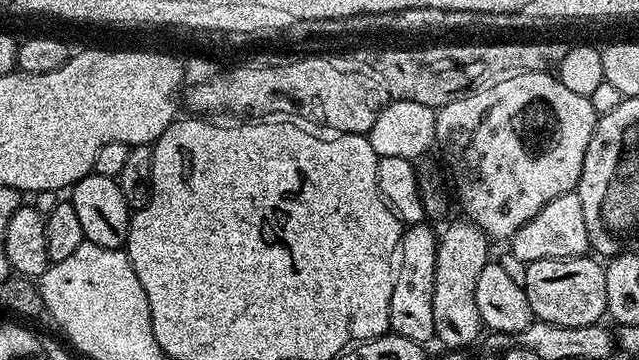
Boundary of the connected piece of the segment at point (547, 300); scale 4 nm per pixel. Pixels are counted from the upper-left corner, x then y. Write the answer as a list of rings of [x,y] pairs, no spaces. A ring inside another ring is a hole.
[[[595,257],[578,259],[542,259],[527,264],[525,269],[525,297],[529,297],[535,319],[555,325],[593,325],[608,314],[607,276],[604,264]]]

